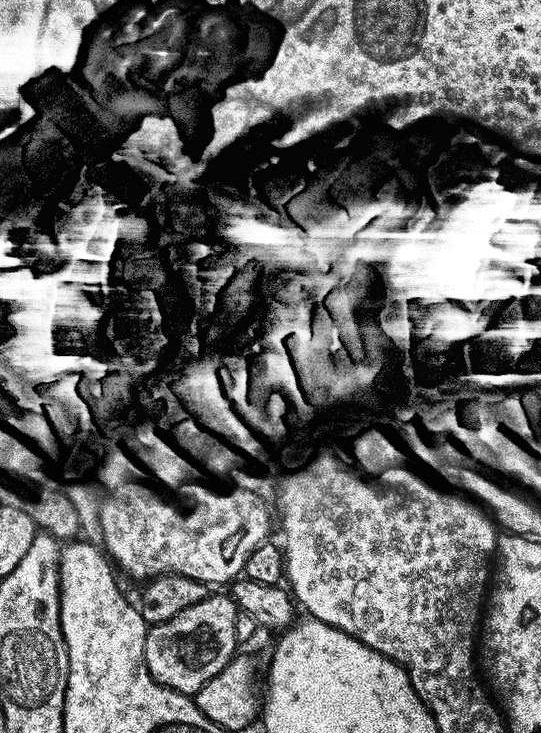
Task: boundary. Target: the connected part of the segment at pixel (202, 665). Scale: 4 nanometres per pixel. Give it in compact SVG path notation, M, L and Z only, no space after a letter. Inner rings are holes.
M209 594L205 600L182 610L178 618L170 622L153 624L146 638L146 666L150 674L162 686L185 694L194 694L214 674L218 674L237 655L238 645L234 634L234 622L238 609L231 595Z

